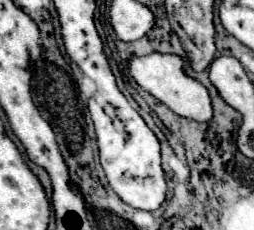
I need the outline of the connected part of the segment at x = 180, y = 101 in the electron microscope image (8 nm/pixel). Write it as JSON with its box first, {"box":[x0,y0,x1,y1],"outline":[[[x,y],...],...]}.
{"box":[130,53,212,121],"outline":[[[152,53],[146,57],[136,57],[130,63],[130,75],[136,79],[136,83],[142,89],[152,93],[158,101],[162,101],[176,115],[194,119],[194,121],[210,121],[212,119],[212,99],[210,99],[206,87],[198,79],[186,75],[184,59],[180,55]]]}

